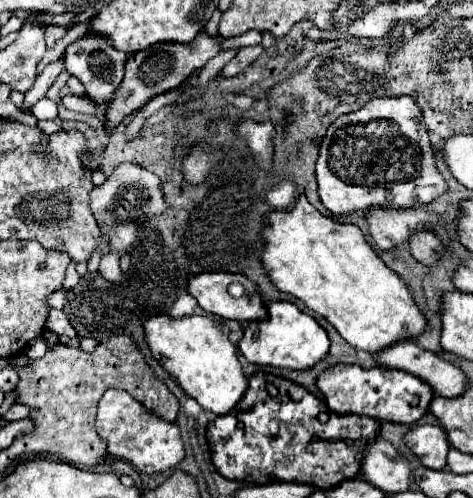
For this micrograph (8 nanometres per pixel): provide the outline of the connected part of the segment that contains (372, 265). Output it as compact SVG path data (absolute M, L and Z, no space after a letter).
M300 195L292 211L270 213L266 223L266 249L262 253L262 263L276 289L298 297L308 309L322 315L328 323L336 327L336 331L350 347L378 355L386 347L392 347L398 341L416 339L426 331L428 321L418 309L410 287L384 265L384 261L374 253L364 233L356 225L336 223L330 217L324 217L316 207L308 203L304 195Z

